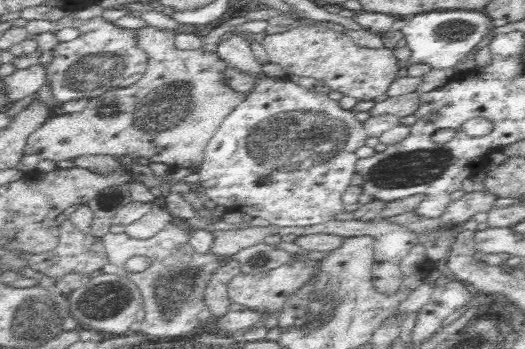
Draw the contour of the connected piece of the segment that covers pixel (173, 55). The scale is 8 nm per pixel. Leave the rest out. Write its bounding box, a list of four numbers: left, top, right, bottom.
[24,26,245,170]

